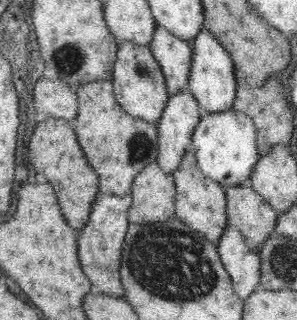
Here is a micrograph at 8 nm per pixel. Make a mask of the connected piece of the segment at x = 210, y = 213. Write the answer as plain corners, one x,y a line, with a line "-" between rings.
190,148
181,157
180,166
172,172
173,182
176,183
175,214
190,228
197,230
205,239
218,245
218,240
228,225
226,213
225,188
219,182
208,178
198,166
196,154

